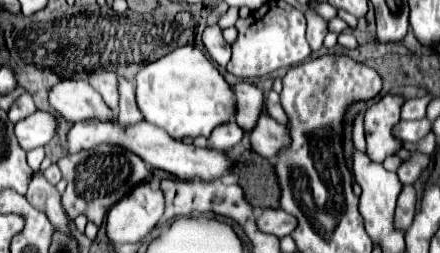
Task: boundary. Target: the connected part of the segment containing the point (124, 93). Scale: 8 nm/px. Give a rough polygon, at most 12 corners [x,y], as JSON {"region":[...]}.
{"region":[[119,78],[119,124],[143,122],[135,84]]}

